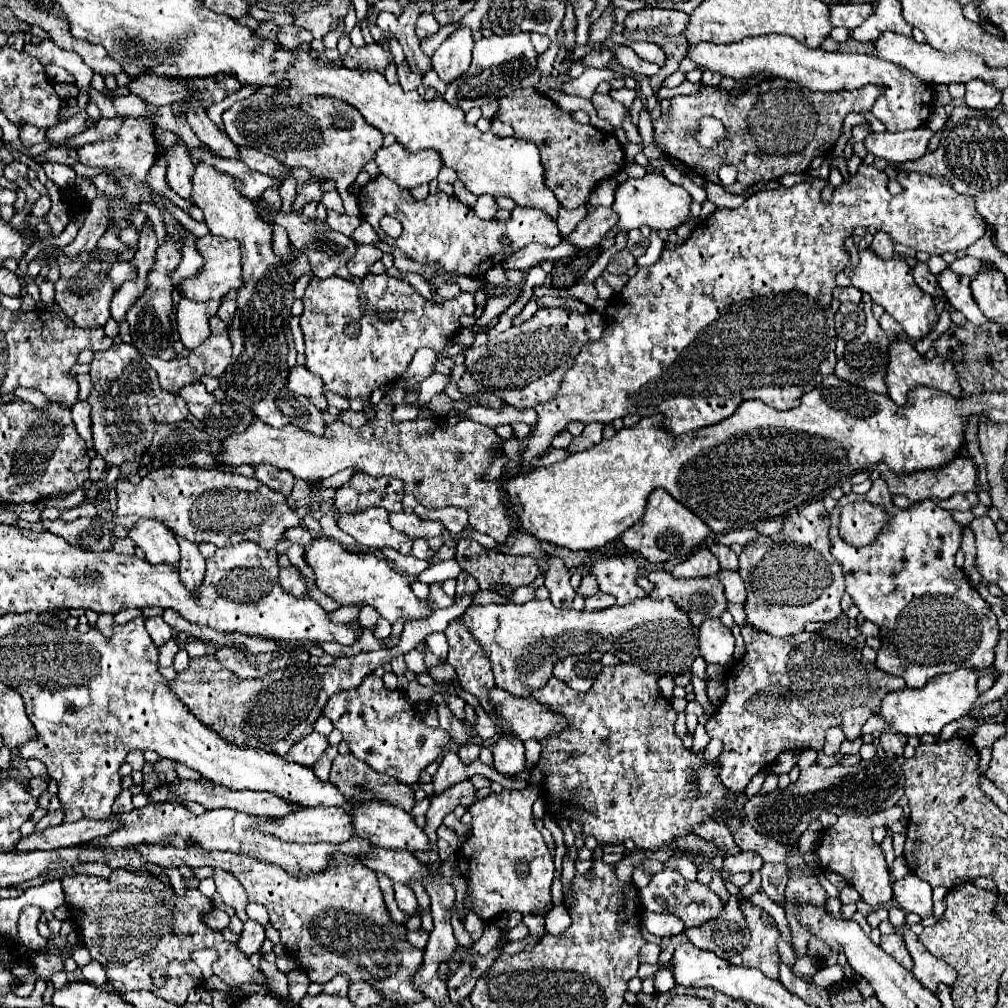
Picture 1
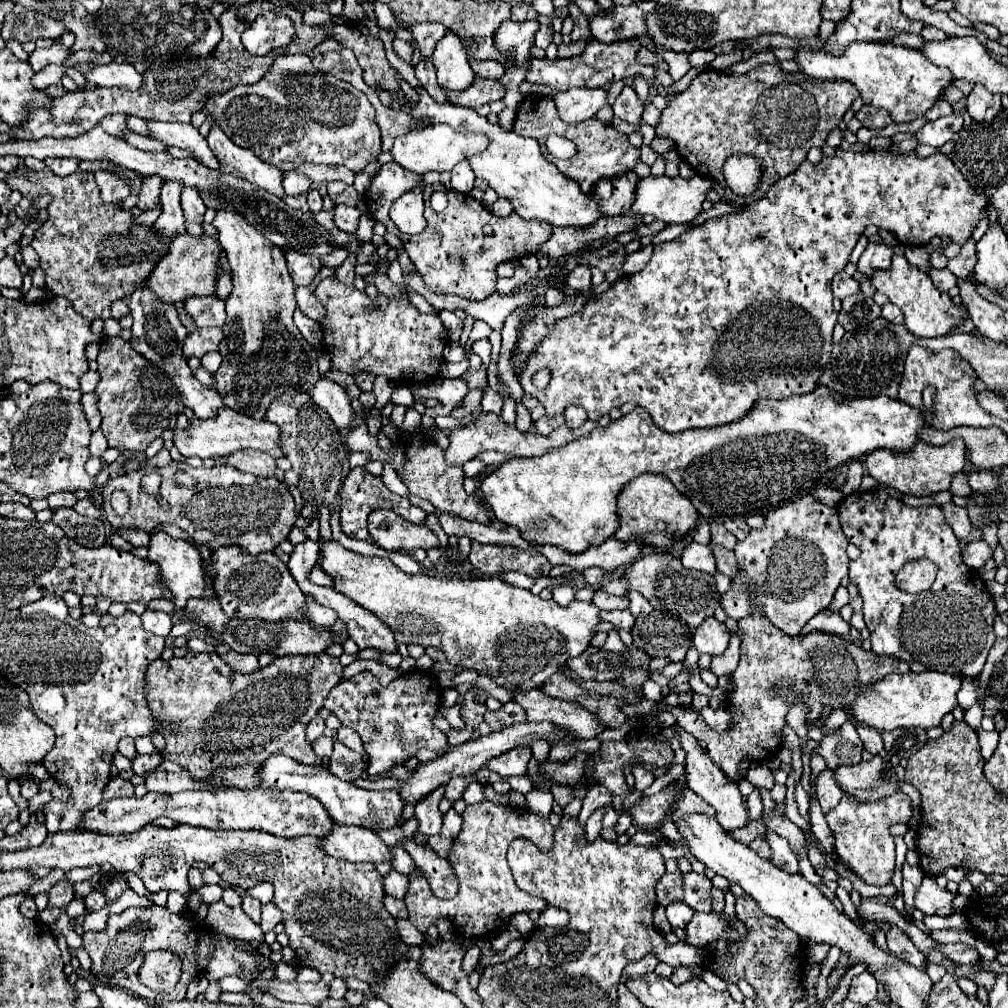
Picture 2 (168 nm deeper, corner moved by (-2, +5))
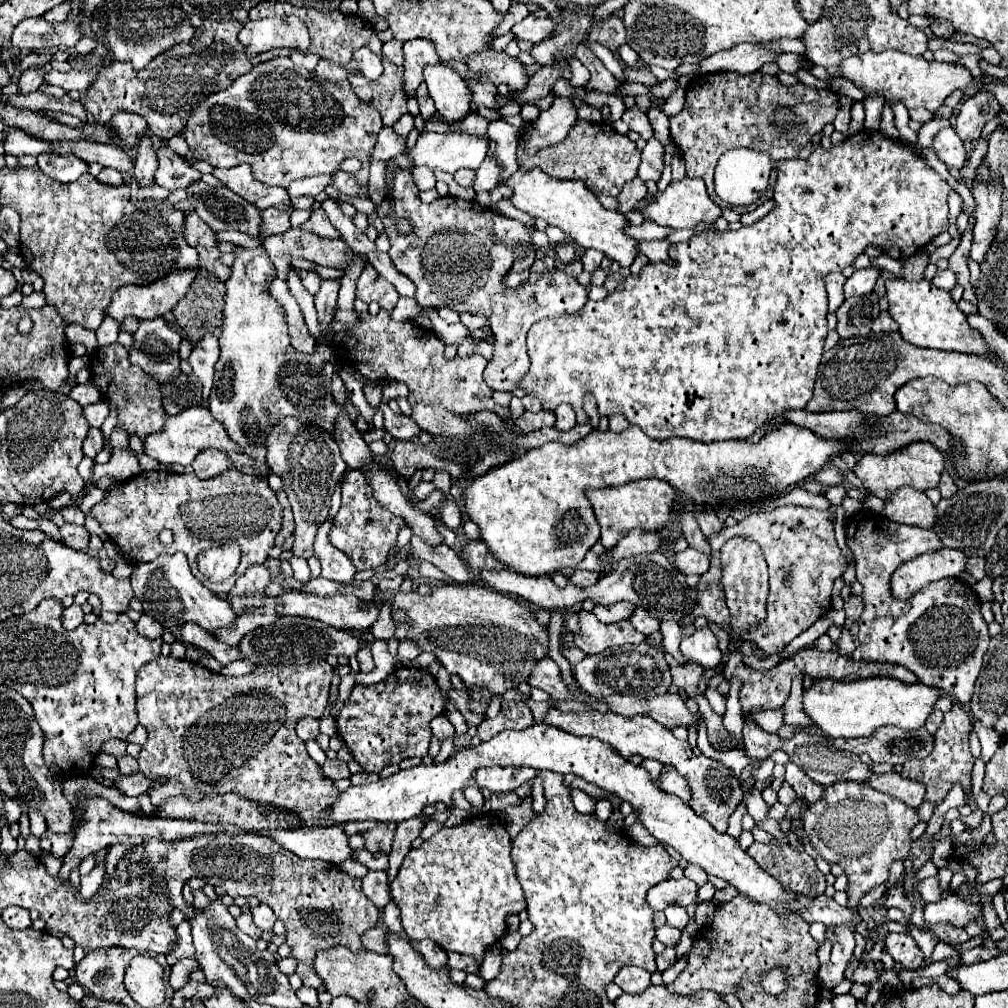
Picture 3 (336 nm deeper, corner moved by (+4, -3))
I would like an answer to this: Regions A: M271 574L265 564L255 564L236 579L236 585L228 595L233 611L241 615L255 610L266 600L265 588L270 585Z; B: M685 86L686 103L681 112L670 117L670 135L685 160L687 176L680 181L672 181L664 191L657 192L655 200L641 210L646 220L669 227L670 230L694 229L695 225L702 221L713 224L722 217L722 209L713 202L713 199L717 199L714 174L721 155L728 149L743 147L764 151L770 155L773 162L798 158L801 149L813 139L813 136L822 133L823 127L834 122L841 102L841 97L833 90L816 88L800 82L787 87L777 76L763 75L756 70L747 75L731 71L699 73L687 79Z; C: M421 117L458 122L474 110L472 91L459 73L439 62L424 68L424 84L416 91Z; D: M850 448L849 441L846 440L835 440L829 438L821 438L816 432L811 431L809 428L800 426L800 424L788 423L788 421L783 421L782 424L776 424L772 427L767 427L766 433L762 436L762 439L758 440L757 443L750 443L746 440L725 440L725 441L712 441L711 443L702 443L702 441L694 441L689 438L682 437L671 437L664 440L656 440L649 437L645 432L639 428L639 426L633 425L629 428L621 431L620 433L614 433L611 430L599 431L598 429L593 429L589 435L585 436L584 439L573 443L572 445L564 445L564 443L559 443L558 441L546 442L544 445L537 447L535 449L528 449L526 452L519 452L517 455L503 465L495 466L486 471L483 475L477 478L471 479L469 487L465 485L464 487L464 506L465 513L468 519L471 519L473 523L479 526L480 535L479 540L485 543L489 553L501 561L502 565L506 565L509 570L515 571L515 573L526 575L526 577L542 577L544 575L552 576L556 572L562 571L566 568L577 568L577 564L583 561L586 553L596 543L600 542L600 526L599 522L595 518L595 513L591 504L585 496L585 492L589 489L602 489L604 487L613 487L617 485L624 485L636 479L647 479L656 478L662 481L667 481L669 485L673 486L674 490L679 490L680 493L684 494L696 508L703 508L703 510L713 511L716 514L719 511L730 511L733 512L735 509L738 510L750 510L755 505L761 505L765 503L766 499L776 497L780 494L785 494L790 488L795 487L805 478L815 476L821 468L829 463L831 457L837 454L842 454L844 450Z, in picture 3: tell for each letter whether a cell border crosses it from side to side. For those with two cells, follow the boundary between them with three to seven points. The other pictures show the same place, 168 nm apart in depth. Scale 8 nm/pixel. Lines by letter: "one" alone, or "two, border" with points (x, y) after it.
A: one
B: two, border (687, 176), (700, 177), (705, 183), (706, 193), (712, 199)
C: two, border (424, 83), (428, 95), (433, 101), (436, 116)
D: one

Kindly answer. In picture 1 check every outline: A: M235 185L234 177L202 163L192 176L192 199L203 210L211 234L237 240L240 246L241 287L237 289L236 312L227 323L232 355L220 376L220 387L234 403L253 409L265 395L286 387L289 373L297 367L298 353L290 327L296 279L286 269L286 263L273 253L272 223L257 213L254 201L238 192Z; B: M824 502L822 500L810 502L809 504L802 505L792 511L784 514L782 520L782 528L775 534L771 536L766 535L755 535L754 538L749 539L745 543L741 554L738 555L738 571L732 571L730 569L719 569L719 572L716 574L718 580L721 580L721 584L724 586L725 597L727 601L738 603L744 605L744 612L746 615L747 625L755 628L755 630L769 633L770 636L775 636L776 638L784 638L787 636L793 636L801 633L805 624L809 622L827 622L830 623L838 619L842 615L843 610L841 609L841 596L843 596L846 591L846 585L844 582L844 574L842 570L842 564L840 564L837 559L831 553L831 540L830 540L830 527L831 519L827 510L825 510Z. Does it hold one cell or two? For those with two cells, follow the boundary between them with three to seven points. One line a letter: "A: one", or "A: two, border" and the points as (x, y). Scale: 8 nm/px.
A: one
B: two, border (738, 570), (745, 589), (744, 604)

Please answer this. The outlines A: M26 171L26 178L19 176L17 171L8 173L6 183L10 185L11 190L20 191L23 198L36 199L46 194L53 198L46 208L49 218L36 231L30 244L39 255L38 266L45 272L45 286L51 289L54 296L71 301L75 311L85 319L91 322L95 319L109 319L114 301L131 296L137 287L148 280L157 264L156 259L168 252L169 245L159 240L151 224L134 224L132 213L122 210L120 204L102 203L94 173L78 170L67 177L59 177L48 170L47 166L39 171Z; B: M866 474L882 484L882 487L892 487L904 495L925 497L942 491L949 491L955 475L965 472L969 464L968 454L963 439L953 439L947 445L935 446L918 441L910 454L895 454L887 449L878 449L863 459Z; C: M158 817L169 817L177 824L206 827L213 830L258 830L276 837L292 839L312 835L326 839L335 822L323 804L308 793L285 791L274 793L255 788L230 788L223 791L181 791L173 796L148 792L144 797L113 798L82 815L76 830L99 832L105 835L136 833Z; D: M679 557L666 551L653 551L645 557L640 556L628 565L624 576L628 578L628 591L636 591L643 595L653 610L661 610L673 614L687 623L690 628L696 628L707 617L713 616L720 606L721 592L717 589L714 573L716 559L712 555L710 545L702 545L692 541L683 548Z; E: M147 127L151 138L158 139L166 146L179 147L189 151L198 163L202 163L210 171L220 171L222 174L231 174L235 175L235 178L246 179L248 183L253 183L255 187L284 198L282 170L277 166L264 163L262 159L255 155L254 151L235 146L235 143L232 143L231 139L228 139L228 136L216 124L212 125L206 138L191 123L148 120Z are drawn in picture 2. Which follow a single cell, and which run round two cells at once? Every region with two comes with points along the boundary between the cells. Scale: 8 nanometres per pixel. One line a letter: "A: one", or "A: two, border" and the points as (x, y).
A: one
B: one
C: one
D: two, border (679, 557), (683, 566), (702, 570), (713, 575)
E: two, border (206, 138), (211, 153), (218, 161), (220, 170)

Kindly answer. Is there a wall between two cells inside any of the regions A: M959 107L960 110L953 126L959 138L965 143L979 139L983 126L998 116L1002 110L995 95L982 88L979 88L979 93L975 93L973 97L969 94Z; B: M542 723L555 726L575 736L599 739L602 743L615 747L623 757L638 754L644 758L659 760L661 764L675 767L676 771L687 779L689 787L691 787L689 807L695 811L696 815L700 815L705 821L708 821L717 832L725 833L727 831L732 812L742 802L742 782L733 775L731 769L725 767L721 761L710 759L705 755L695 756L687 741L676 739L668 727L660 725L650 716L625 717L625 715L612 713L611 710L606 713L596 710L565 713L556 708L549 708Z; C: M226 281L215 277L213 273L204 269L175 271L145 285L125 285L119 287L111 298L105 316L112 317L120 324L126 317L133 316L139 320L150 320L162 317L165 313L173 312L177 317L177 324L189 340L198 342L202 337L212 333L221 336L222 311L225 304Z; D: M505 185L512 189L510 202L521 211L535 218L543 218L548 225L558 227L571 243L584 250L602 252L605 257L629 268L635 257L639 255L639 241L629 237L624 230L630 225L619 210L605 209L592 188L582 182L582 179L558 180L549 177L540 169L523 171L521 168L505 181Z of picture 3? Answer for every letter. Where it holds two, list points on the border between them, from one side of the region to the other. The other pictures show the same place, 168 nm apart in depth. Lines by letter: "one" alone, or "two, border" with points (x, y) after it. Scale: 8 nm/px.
A: one
B: one
C: two, border (197, 270), (187, 292), (173, 307), (173, 311)
D: one

